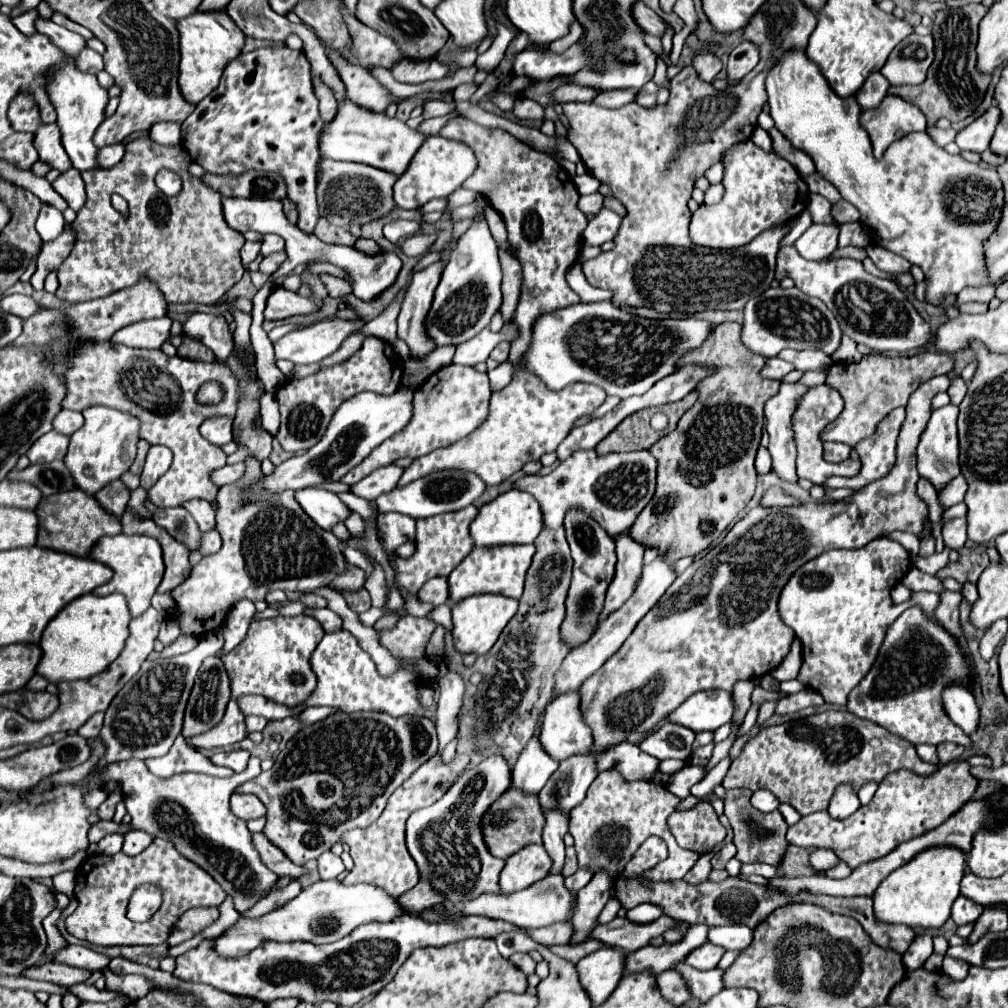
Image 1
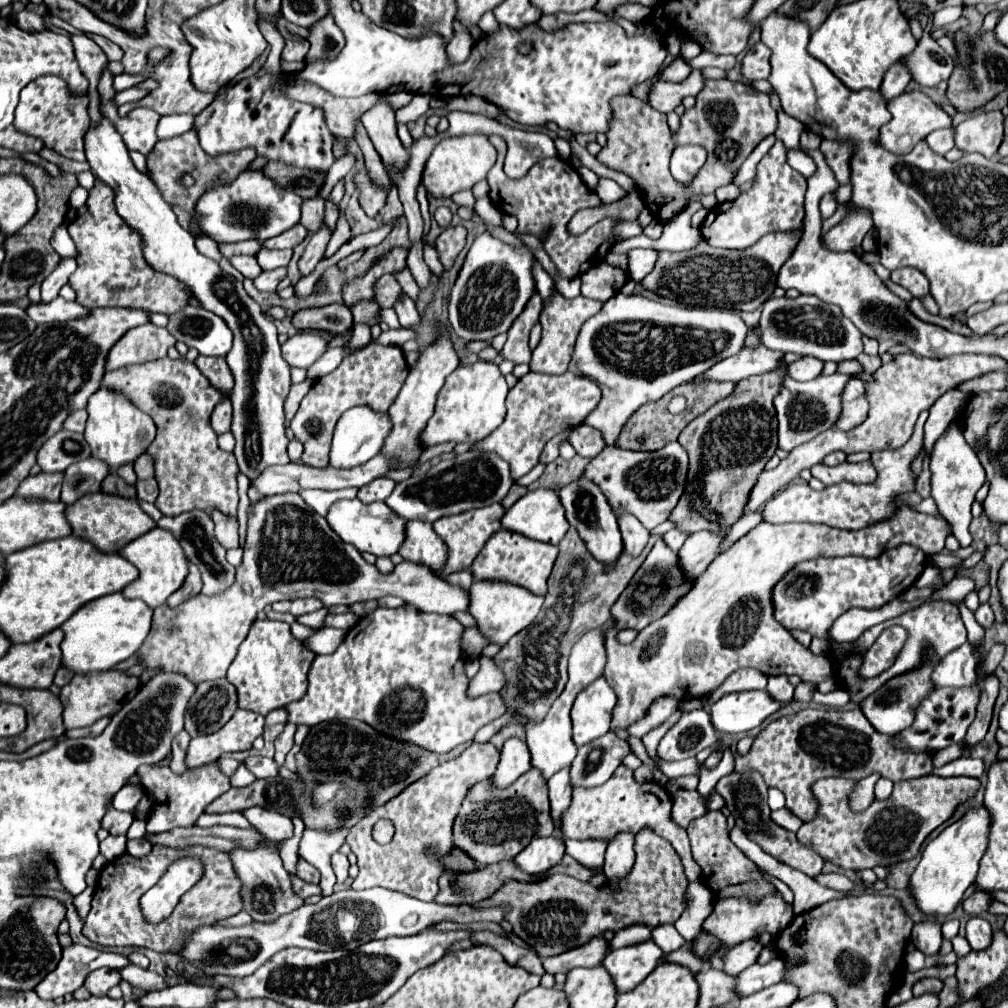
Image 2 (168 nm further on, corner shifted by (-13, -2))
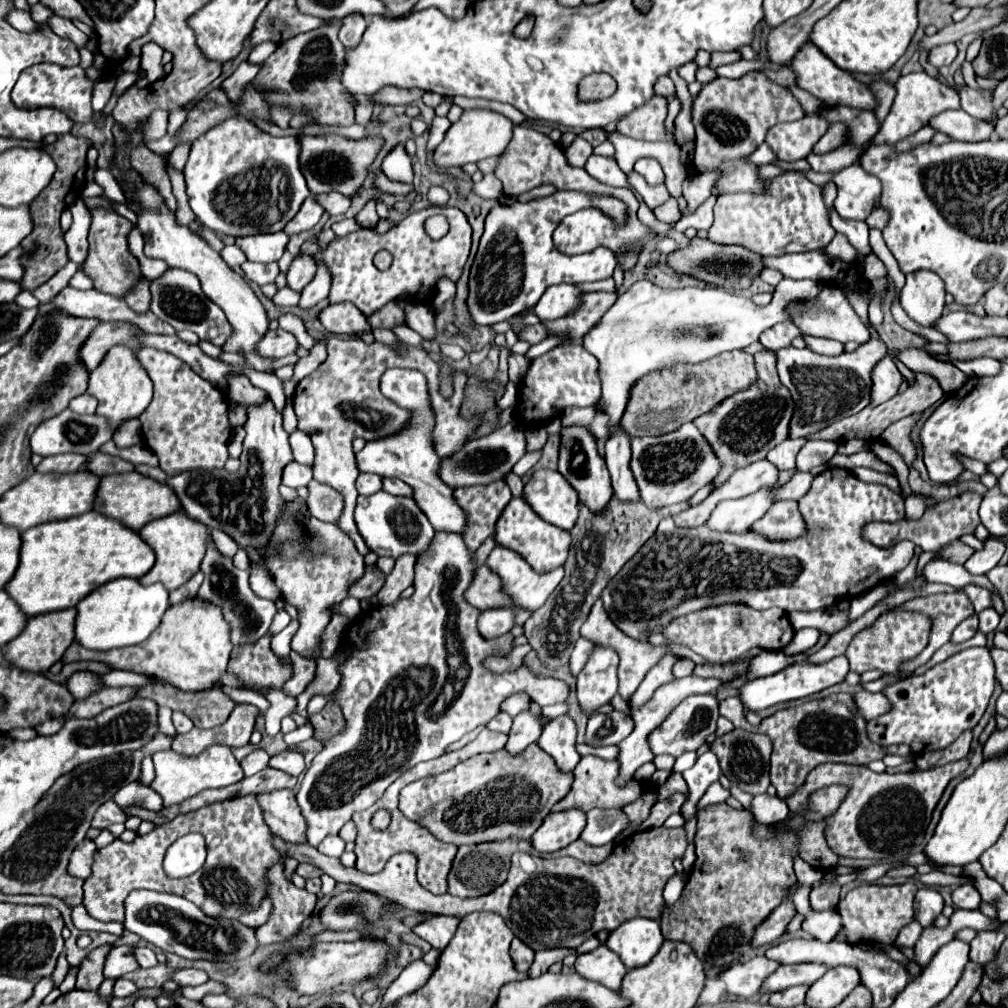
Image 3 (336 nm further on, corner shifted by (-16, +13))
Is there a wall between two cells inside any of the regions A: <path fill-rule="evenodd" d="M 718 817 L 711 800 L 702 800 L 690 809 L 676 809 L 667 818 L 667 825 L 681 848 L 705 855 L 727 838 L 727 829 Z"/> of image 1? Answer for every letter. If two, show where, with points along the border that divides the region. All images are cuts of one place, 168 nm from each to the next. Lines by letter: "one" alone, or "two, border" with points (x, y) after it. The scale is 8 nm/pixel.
A: one

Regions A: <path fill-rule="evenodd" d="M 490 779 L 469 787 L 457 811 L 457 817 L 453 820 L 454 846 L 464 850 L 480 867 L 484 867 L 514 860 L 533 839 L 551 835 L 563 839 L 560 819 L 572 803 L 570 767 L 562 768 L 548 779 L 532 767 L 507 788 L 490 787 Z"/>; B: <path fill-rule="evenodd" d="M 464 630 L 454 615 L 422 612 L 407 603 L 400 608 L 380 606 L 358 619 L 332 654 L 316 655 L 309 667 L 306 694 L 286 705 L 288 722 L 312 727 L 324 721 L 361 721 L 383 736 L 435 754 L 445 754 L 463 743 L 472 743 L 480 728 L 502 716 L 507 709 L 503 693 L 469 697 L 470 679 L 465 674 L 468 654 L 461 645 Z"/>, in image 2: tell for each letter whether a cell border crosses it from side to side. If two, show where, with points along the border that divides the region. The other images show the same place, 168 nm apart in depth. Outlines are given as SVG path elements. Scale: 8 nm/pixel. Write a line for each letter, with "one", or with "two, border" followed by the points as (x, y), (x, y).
A: two, border (548, 779), (547, 797), (554, 834)
B: one

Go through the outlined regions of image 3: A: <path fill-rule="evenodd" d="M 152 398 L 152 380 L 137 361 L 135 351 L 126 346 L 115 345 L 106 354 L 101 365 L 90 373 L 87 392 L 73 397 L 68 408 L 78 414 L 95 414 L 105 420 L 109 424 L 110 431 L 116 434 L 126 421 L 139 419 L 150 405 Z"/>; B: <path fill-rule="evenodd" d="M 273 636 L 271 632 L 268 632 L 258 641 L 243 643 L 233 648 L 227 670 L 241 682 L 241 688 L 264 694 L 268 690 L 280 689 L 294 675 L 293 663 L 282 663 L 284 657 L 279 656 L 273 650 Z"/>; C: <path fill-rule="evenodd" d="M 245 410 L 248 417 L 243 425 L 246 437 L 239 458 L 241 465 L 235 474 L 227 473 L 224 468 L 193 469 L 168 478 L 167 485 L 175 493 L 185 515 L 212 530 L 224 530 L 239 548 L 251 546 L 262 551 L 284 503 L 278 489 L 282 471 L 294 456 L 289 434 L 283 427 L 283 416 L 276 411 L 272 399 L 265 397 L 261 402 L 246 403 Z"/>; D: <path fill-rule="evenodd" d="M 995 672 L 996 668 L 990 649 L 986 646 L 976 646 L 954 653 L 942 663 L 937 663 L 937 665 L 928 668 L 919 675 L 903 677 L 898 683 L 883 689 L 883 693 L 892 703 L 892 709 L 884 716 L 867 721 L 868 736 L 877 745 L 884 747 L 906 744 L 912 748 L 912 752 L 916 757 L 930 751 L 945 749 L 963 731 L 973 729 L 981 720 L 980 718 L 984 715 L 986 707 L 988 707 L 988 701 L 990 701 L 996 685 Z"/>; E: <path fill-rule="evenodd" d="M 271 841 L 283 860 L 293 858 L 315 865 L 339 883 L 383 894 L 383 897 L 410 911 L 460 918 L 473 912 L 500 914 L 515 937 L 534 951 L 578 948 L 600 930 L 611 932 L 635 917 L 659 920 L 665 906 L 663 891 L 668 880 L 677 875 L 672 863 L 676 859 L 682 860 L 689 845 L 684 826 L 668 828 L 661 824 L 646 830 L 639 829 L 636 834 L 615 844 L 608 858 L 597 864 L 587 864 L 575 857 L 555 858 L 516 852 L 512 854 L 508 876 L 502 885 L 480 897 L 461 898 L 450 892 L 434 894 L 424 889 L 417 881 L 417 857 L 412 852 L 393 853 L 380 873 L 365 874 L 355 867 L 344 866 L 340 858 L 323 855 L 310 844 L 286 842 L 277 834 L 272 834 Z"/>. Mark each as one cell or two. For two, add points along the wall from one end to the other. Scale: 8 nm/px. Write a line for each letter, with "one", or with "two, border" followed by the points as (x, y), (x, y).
A: two, border (87, 393), (96, 400), (95, 413)
B: one
C: one
D: one
E: one

